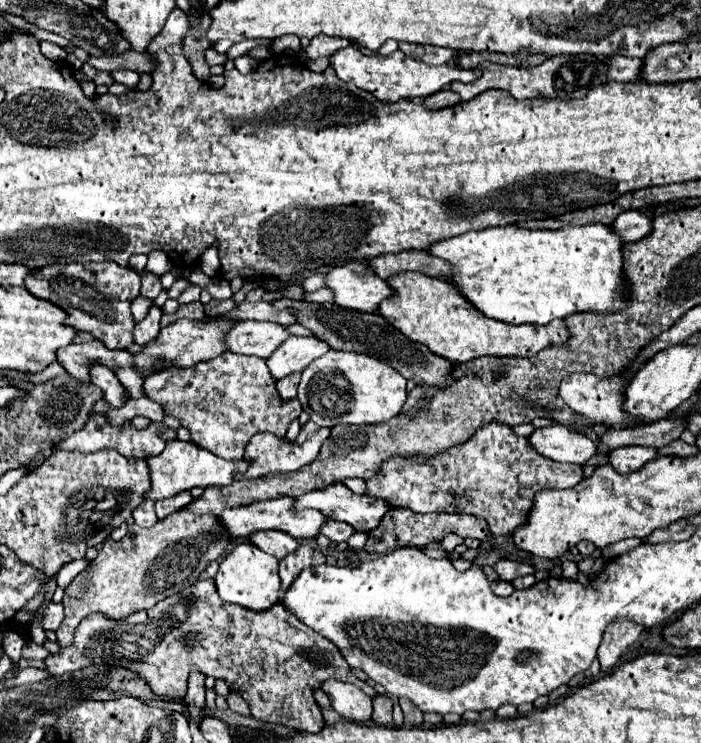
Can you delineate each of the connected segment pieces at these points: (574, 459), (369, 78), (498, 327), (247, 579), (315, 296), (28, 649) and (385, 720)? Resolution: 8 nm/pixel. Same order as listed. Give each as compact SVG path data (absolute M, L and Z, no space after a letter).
M557 424L535 428L535 432L527 440L539 454L557 462L583 466L597 452L595 444L587 436L579 432L569 432L565 426Z
M349 44L343 50L337 50L331 56L331 64L343 82L353 82L357 88L371 92L377 100L383 100L383 102L397 102L401 98L407 98L407 100L427 98L427 96L443 90L443 86L449 86L455 80L469 84L469 82L475 82L479 76L479 68L463 70L453 64L429 66L429 64L423 64L419 60L405 56L401 50L393 52L391 56L381 56L381 54L365 56L355 44Z
M401 272L389 278L395 296L379 304L379 312L415 342L425 344L431 352L447 356L455 362L469 362L479 356L521 356L529 358L549 346L567 344L571 338L565 320L553 320L551 324L503 324L483 316L469 300L445 278L425 276L421 272Z
M239 544L225 556L225 560L221 560L219 572L215 576L215 584L217 584L217 592L219 592L221 600L239 604L239 606L255 610L255 612L267 610L273 604L277 604L279 596L281 596L279 594L281 592L279 560L275 556L263 552L255 544Z
M321 288L315 292L305 292L303 294L303 301L306 302L317 302L320 304L330 303L333 299L332 291L327 288Z
M33 640L25 642L25 646L23 646L23 658L27 658L27 660L45 660L47 656L49 656L47 648L35 644Z
M377 696L373 698L373 716L371 720L379 726L391 726L393 718L391 718L391 698L389 696Z

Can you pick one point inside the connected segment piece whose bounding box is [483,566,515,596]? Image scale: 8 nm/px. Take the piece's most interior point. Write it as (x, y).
(501, 587)

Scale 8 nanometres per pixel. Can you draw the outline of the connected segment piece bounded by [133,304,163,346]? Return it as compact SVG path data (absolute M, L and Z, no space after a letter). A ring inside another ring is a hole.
M151 306L149 308L149 312L147 312L147 316L141 320L141 322L137 322L135 324L135 330L133 330L133 336L135 336L135 342L137 344L149 344L151 340L155 340L155 336L159 334L159 330L161 330L161 316L163 316L163 312L161 312L161 308L159 306Z

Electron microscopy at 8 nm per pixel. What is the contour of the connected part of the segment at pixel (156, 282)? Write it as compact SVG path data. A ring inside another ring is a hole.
M143 270L139 274L141 274L141 296L145 296L149 300L155 300L159 296L161 288L163 288L161 286L161 276L157 276L153 272L147 272L147 270Z

